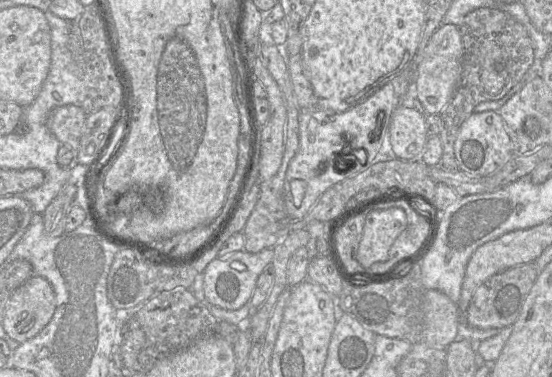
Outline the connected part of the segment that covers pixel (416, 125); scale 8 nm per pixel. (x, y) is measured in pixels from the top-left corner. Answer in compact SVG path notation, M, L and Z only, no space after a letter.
M397 106L391 114L388 139L391 151L402 160L421 160L428 139L425 115L415 108Z

